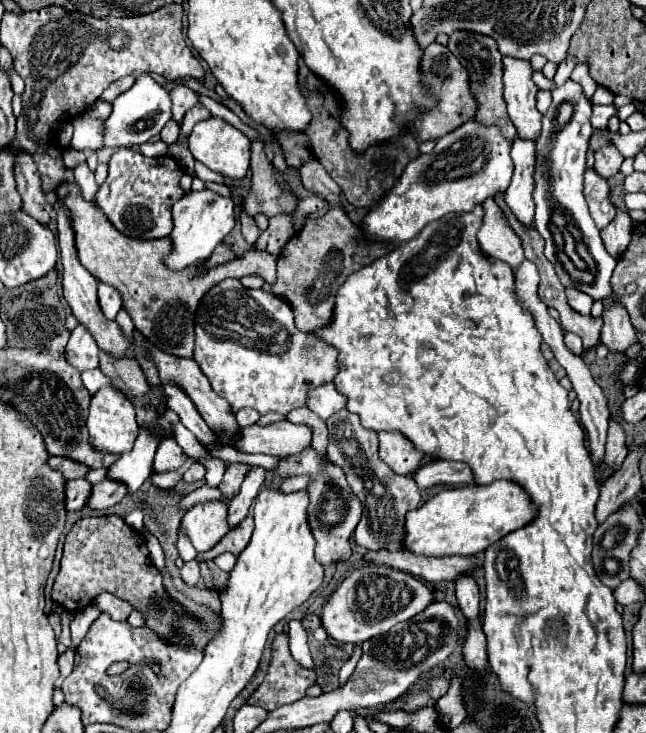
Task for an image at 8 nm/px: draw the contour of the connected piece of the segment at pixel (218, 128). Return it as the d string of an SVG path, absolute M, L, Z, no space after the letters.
M212 116L208 120L198 122L188 138L188 144L190 144L192 156L200 160L202 164L206 164L210 170L228 178L236 178L236 180L246 176L248 166L250 166L250 140L226 120Z

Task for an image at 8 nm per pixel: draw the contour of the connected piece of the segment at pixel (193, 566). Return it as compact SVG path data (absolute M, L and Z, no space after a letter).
M190 560L190 562L184 562L182 566L182 578L188 582L188 584L198 584L200 580L200 564L196 560Z

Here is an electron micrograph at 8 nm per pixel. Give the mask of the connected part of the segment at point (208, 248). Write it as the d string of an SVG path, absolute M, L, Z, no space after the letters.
M190 190L184 194L174 206L172 206L172 218L174 218L174 230L170 234L174 242L174 252L170 258L166 258L166 266L174 270L182 270L198 260L210 258L214 248L224 240L224 236L230 234L230 230L236 224L234 214L234 202L232 198L220 196L212 190Z

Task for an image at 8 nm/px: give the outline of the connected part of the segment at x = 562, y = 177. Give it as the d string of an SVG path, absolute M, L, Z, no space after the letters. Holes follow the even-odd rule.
M568 78L562 86L558 86L552 92L552 106L542 118L542 132L536 142L536 172L534 172L534 202L536 202L536 216L534 226L546 240L546 258L554 264L558 278L564 286L578 288L586 294L590 294L594 300L604 300L610 294L610 276L616 266L616 260L606 252L600 232L590 218L588 204L582 194L582 174L586 168L586 152L588 152L588 140L592 136L590 126L590 112L592 104L586 98L582 86ZM562 102L570 102L574 108L574 114L568 124L564 124L560 130L550 130L550 124L554 124L554 118L558 114L558 106ZM554 208L562 208L562 216L554 218Z

